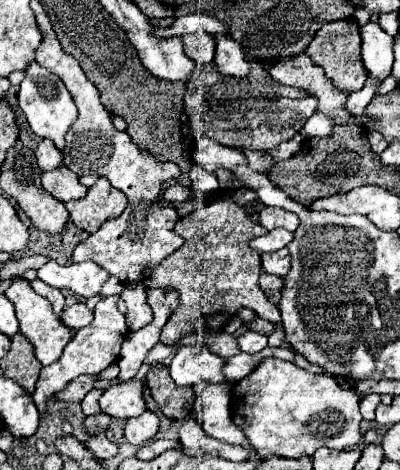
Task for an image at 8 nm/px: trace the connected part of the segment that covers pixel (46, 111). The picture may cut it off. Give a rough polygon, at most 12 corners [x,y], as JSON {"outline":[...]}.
{"outline":[[32,62],[18,104],[40,138],[64,148],[76,106],[64,82]]}

